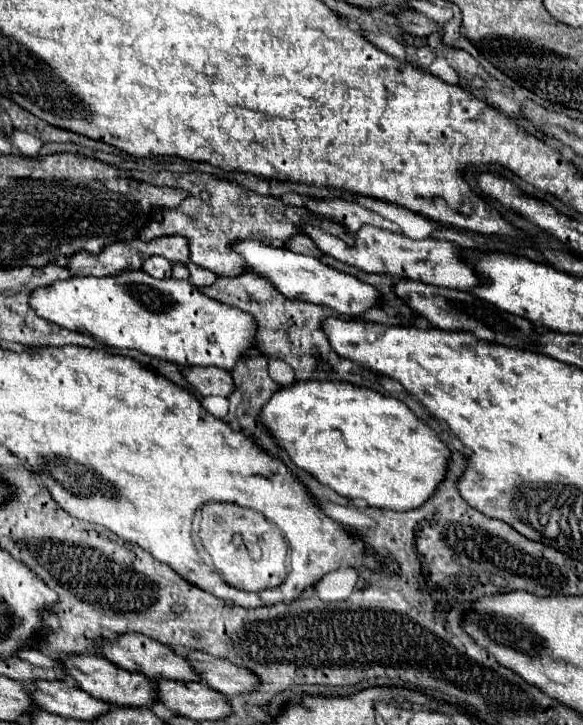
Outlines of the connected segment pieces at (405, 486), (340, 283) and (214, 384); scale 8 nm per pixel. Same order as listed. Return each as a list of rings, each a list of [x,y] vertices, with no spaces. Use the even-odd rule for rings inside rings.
[[[324,379],[324,381],[296,381],[288,387],[282,387],[280,391],[276,391],[272,395],[272,399],[264,405],[260,417],[258,417],[258,423],[266,425],[272,435],[280,441],[280,445],[288,451],[290,459],[300,467],[300,469],[306,469],[310,471],[322,485],[328,485],[332,487],[336,493],[340,493],[342,497],[348,497],[348,499],[360,499],[360,501],[366,501],[368,505],[372,507],[384,507],[384,509],[392,509],[392,511],[408,511],[408,509],[418,509],[422,507],[432,495],[434,491],[438,489],[438,483],[444,481],[446,473],[448,473],[448,463],[450,463],[450,449],[448,445],[440,439],[440,435],[430,429],[422,419],[418,419],[410,409],[408,405],[404,405],[402,401],[394,399],[394,397],[386,397],[378,391],[372,391],[368,387],[360,387],[360,385],[352,385],[352,383],[344,383],[344,381],[336,381],[336,379]]]
[[[252,239],[236,243],[234,249],[246,259],[248,271],[268,277],[274,283],[274,287],[290,299],[304,299],[304,301],[310,301],[316,305],[326,305],[326,307],[330,307],[342,315],[350,315],[350,317],[364,315],[368,309],[378,307],[382,301],[382,295],[378,289],[374,289],[368,283],[358,281],[356,277],[352,277],[348,273],[340,273],[340,271],[324,265],[316,257],[306,257],[306,255],[300,255],[294,251],[278,249],[278,247],[264,245],[260,241],[252,241]]]
[[[190,367],[182,369],[182,373],[186,381],[194,385],[202,397],[206,395],[228,397],[234,391],[232,375],[220,367]]]

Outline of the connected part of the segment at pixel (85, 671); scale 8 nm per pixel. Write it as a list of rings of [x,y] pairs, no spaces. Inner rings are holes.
[[[72,655],[64,657],[62,667],[68,671],[68,675],[74,677],[74,681],[88,691],[92,697],[98,697],[102,701],[120,705],[120,707],[150,707],[158,701],[158,681],[150,679],[140,673],[126,671],[114,663],[110,663],[104,657],[98,655]]]

